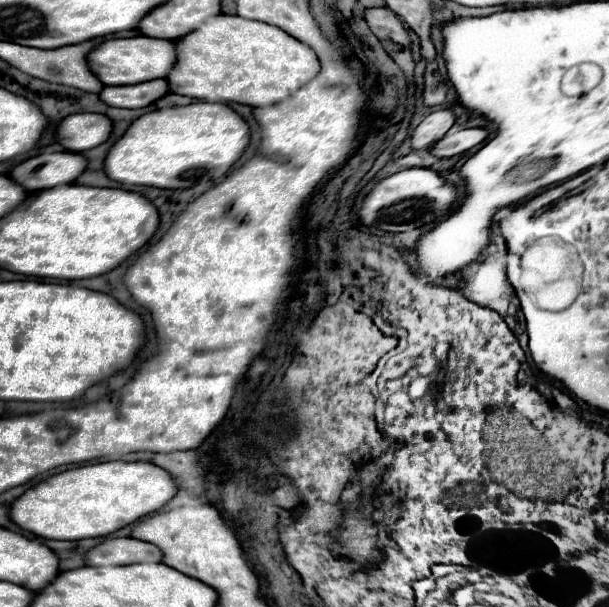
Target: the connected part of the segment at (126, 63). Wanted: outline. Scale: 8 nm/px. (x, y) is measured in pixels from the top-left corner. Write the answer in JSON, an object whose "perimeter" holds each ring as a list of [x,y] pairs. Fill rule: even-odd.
{"perimeter":[[[147,36],[111,38],[101,42],[101,46],[93,48],[93,52],[89,52],[87,64],[93,76],[97,76],[105,86],[139,84],[155,78],[165,78],[171,66],[175,64],[175,48],[171,40],[157,40]]]}

